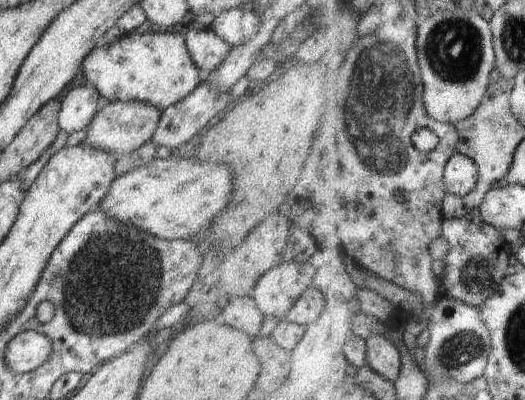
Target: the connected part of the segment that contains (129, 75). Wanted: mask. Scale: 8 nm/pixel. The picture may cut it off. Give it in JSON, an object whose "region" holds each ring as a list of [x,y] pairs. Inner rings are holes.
{"region":[[[138,30],[123,33],[121,37],[117,37],[109,45],[96,46],[83,59],[81,71],[89,86],[92,84],[98,93],[110,102],[145,102],[161,111],[169,105],[175,105],[176,102],[185,99],[187,95],[191,95],[205,78],[189,57],[189,51],[187,51],[183,37],[167,31],[163,33],[151,31],[140,33]]]}

